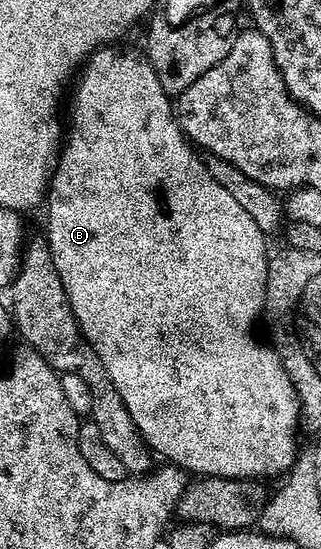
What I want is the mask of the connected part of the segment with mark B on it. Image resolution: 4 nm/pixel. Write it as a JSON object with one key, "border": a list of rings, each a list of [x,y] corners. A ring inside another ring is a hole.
{"border":[[[106,45],[85,60],[72,88],[73,104],[69,107],[69,115],[67,107],[67,130],[63,135],[61,153],[57,156],[57,170],[49,180],[49,216],[45,219],[44,232],[59,281],[63,281],[67,301],[71,301],[71,309],[83,337],[91,349],[95,349],[99,361],[103,361],[103,369],[107,369],[111,385],[115,385],[119,397],[123,397],[123,405],[127,405],[127,413],[131,413],[139,433],[160,458],[161,455],[165,458],[162,460],[180,467],[186,473],[194,471],[192,474],[197,477],[214,475],[261,481],[266,478],[264,475],[284,476],[299,454],[297,427],[301,405],[297,401],[293,382],[289,380],[289,374],[283,369],[281,359],[272,346],[260,347],[253,336],[253,326],[256,323],[258,326],[265,302],[267,269],[271,258],[270,252],[265,252],[267,235],[259,229],[254,218],[215,181],[206,160],[185,138],[184,131],[177,123],[171,97],[163,85],[159,85],[159,77],[155,77],[155,69],[148,58],[142,52],[140,55],[137,51],[117,46],[121,45]]]}

